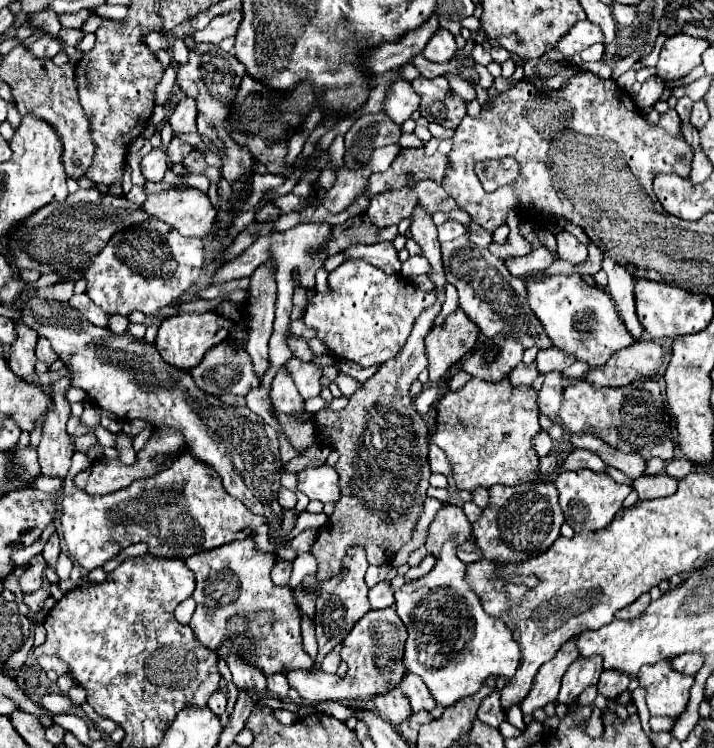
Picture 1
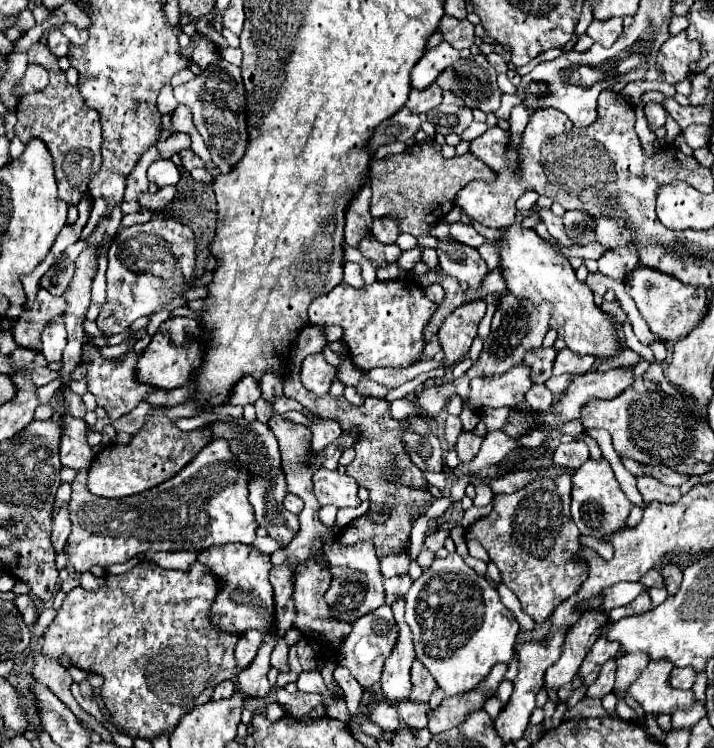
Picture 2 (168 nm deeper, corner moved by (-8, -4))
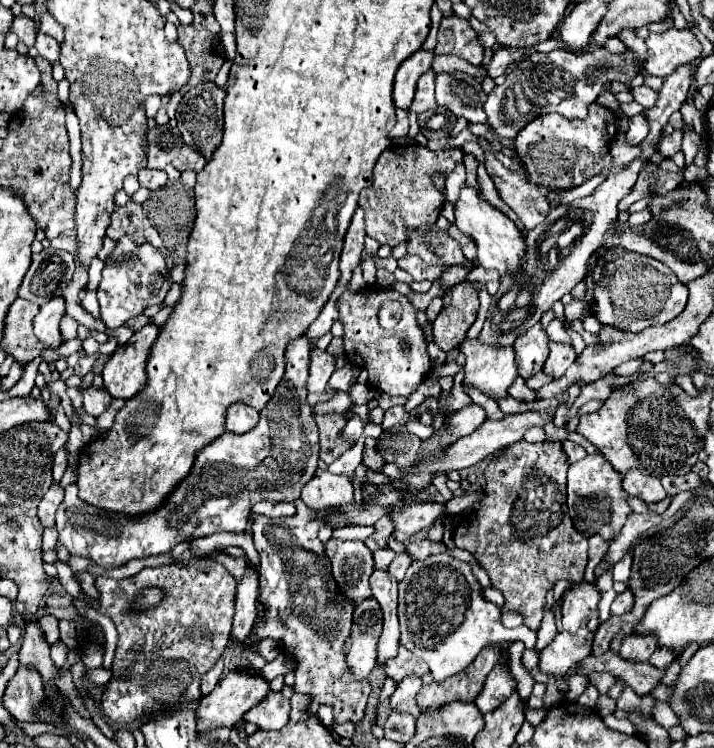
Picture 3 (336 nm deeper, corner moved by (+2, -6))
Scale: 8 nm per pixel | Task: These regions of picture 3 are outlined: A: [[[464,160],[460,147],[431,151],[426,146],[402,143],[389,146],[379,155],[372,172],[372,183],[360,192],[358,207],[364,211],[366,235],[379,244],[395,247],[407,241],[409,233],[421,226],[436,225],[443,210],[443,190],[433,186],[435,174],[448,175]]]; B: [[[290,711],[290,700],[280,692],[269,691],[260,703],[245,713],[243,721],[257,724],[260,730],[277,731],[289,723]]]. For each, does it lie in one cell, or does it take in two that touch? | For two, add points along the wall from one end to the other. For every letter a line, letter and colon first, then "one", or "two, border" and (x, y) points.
A: one
B: one

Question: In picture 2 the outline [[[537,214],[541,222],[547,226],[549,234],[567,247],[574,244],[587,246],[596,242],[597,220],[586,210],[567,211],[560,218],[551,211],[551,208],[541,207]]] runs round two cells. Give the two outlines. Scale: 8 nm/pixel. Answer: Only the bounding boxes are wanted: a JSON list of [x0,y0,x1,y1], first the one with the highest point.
[[537,207,574,247],[562,210,597,246]]

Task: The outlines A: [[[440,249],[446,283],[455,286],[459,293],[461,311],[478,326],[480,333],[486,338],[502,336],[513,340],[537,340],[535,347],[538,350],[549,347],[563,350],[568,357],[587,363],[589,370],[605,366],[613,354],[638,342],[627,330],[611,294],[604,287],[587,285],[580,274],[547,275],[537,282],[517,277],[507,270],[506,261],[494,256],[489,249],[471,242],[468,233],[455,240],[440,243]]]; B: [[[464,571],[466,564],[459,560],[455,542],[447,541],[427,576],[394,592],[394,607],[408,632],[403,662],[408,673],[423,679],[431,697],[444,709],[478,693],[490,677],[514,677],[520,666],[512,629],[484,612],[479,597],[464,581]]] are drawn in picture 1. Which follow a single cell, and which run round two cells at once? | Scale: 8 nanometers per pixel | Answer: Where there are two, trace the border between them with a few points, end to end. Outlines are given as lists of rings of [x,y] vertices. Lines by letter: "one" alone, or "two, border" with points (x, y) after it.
A: two, border (526, 280), (525, 287), (530, 308), (542, 323), (542, 327), (552, 346)
B: one

